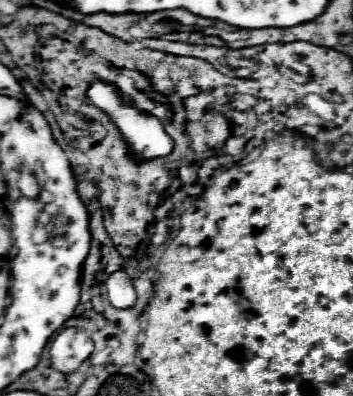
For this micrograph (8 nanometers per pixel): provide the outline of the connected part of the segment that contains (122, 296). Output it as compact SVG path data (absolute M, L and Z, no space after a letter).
M119 270L119 272L113 272L111 276L105 281L107 290L113 290L109 292L110 303L120 309L132 307L137 299L137 294L129 278L129 274L125 274L125 270Z

